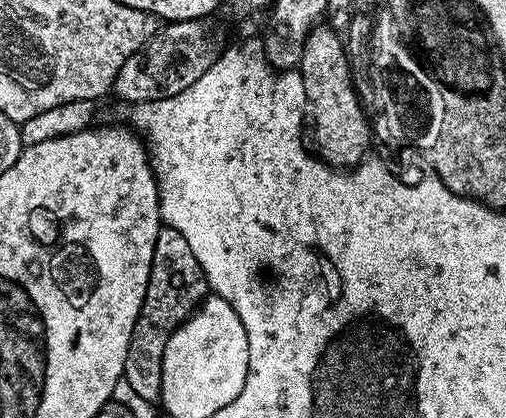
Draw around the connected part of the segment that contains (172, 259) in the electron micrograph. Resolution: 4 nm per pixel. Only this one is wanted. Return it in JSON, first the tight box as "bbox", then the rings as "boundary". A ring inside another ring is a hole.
{"bbox":[122,225,209,402],"boundary":[[[160,225],[157,244],[153,248],[153,264],[149,272],[149,284],[133,336],[129,340],[127,359],[123,369],[122,381],[143,402],[159,402],[161,396],[161,360],[165,356],[165,344],[169,336],[183,322],[187,321],[201,303],[208,297],[209,287],[197,256],[189,248],[189,240],[173,228]]]}

